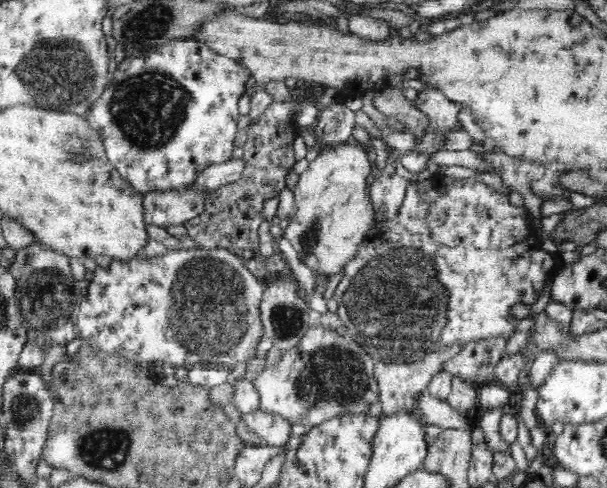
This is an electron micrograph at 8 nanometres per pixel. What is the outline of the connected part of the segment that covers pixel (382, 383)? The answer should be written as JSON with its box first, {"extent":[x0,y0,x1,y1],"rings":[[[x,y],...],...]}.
{"extent":[373,351,445,413],"rings":[[[437,351],[430,352],[421,360],[412,362],[411,364],[389,364],[385,361],[375,361],[373,364],[373,378],[377,382],[379,388],[379,399],[381,402],[383,413],[397,413],[400,411],[418,411],[418,397],[422,391],[428,389],[434,374],[440,372],[441,364],[445,360],[439,356],[439,364],[437,364]]]}

